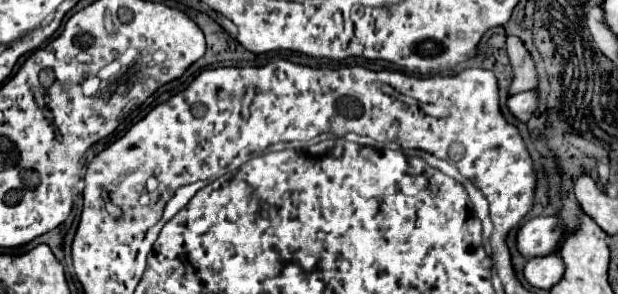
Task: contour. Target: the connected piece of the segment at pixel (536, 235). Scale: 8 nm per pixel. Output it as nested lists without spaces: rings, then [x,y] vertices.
[[[555,216],[533,218],[517,232],[517,250],[525,258],[553,254],[563,236],[563,224]]]

